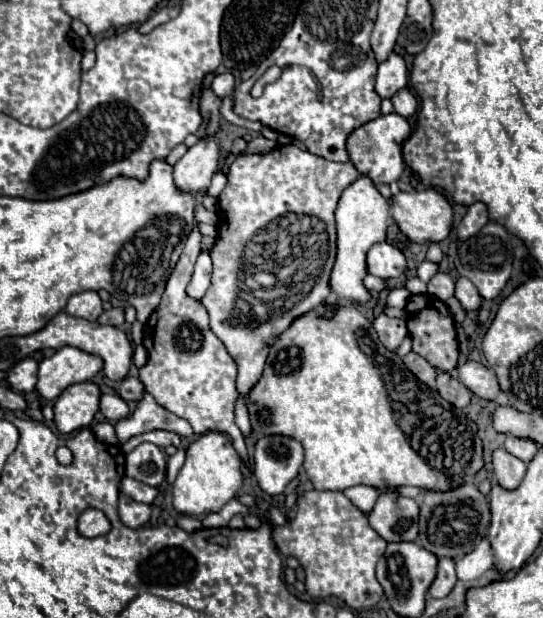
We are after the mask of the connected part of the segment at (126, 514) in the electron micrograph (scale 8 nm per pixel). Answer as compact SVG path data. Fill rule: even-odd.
M119 496L119 518L127 528L139 528L149 522L151 508L147 504L137 504L129 496Z

